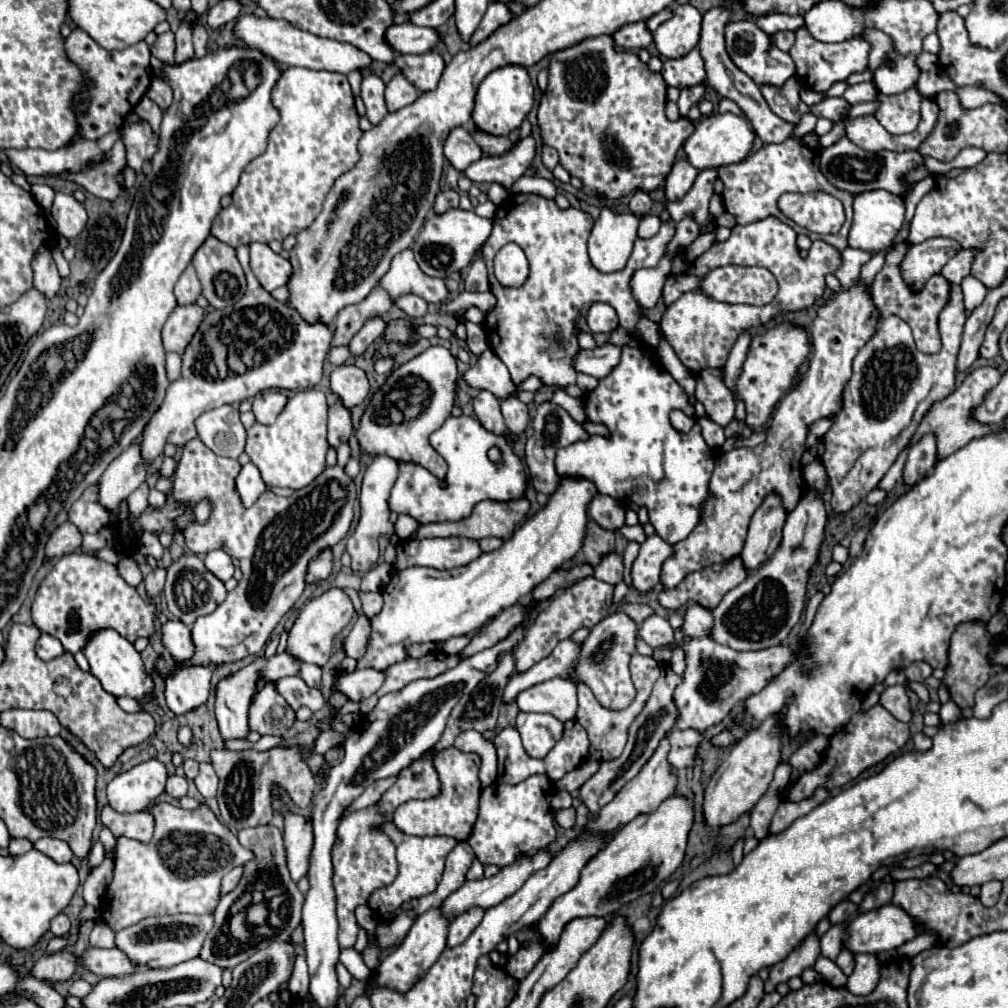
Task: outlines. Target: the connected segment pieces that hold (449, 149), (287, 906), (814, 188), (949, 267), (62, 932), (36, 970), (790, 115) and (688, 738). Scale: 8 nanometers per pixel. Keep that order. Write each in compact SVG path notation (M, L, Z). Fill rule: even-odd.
M453 128L447 142L445 142L445 158L457 168L465 170L465 166L477 162L483 152L471 138L471 134L465 128Z
M265 824L257 828L245 828L237 832L237 838L243 846L251 848L255 852L255 860L247 862L243 868L243 876L239 886L225 894L215 910L215 924L213 930L207 934L203 948L201 948L201 958L207 962L213 962L215 966L221 968L235 968L239 962L247 960L255 950L261 950L273 942L283 942L291 936L291 932L301 924L301 908L303 908L303 894L297 890L295 882L289 876L289 870L283 870L285 866L285 848L283 848L283 838L281 830ZM265 902L267 904L267 920L263 926L239 926L239 914L249 912L253 904Z
M789 138L789 140L781 142L781 144L765 144L763 148L759 148L757 152L753 152L745 162L733 164L733 166L721 166L719 168L719 180L725 186L725 190L721 194L723 196L723 204L725 204L725 210L737 218L737 224L759 222L761 218L775 216L781 222L791 226L797 234L808 235L813 240L821 238L823 242L831 244L839 252L847 248L847 232L851 228L851 218L853 218L853 208L851 208L853 194L833 188L825 180L825 176L819 172L819 152L807 148L799 140ZM785 192L827 192L827 194L835 196L837 200L843 202L843 208L845 208L845 224L841 226L841 230L837 234L817 236L817 234L809 232L806 228L789 220L789 218L785 218L777 210L777 198L779 198L779 194L785 194Z
M961 248L943 268L941 268L941 276L945 276L949 280L949 284L961 284L961 280L965 276L969 276L971 272L971 264L973 264L973 254L977 254L977 250L965 250Z
M57 914L57 916L51 920L51 932L53 932L55 936L67 936L67 934L69 934L69 928L71 928L71 924L69 924L67 914Z
M63 950L63 952L57 952L57 954L41 956L35 962L31 976L37 978L37 980L43 980L43 982L65 982L73 976L75 968L77 968L75 954Z
M799 76L789 78L789 82L785 82L785 86L759 86L763 98L767 100L769 108L783 120L787 122L799 122L801 114L797 112L797 104L799 104L799 90L801 90L801 82Z
M671 730L669 738L669 764L673 768L687 768L695 766L695 752L701 742L701 734L697 730Z

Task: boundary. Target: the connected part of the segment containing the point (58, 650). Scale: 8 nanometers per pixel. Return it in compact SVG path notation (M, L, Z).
M41 634L39 642L37 642L37 656L41 660L53 660L61 654L65 654L65 648L61 646L61 642L57 638L53 638L51 634Z

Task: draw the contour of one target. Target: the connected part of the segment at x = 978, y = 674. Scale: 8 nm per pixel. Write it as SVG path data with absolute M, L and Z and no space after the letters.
M981 622L961 624L961 626L957 626L957 630L953 632L953 636L951 636L951 648L949 648L949 666L947 666L947 670L945 670L943 684L949 688L951 700L953 700L959 708L973 706L975 692L977 692L981 686L985 686L985 682L987 682L993 674L1005 670L1003 666L991 666L989 660L987 660L989 648L993 648L997 642L1003 642L1003 636L991 636L991 634L985 630L985 624L981 624Z

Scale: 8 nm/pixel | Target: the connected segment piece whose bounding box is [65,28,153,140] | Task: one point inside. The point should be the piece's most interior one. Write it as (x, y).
(120, 79)

